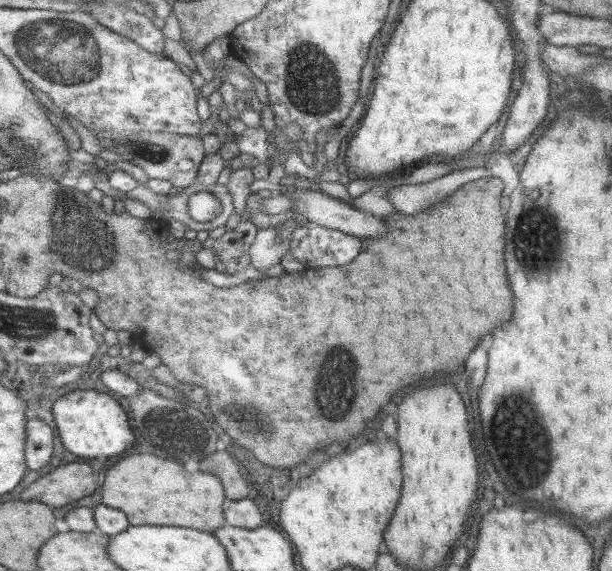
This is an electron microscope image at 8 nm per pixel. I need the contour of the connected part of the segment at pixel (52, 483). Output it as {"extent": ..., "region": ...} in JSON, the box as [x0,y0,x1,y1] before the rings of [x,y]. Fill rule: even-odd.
{"extent":[19,462,99,509],"region":[[[73,462],[54,468],[33,482],[19,498],[23,502],[37,500],[59,509],[71,502],[91,496],[99,488],[97,476],[89,464]]]}

